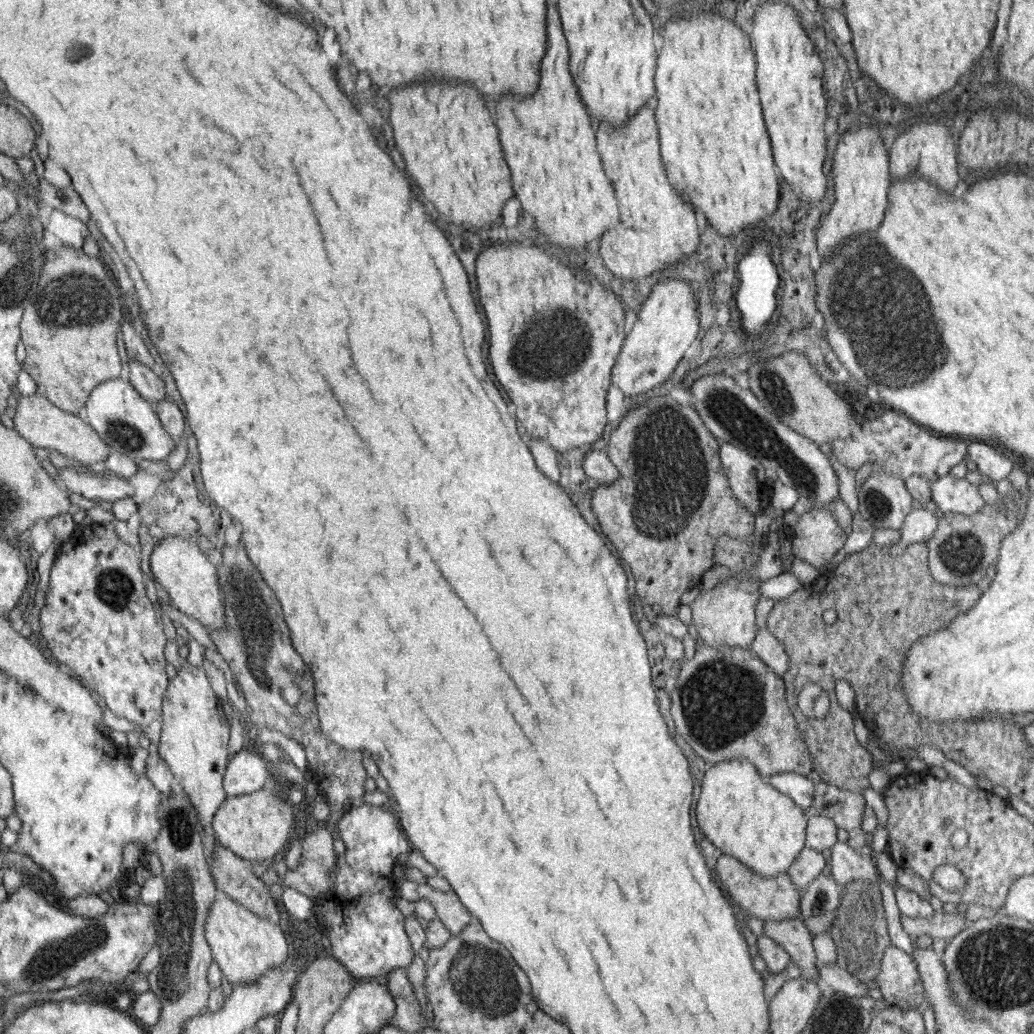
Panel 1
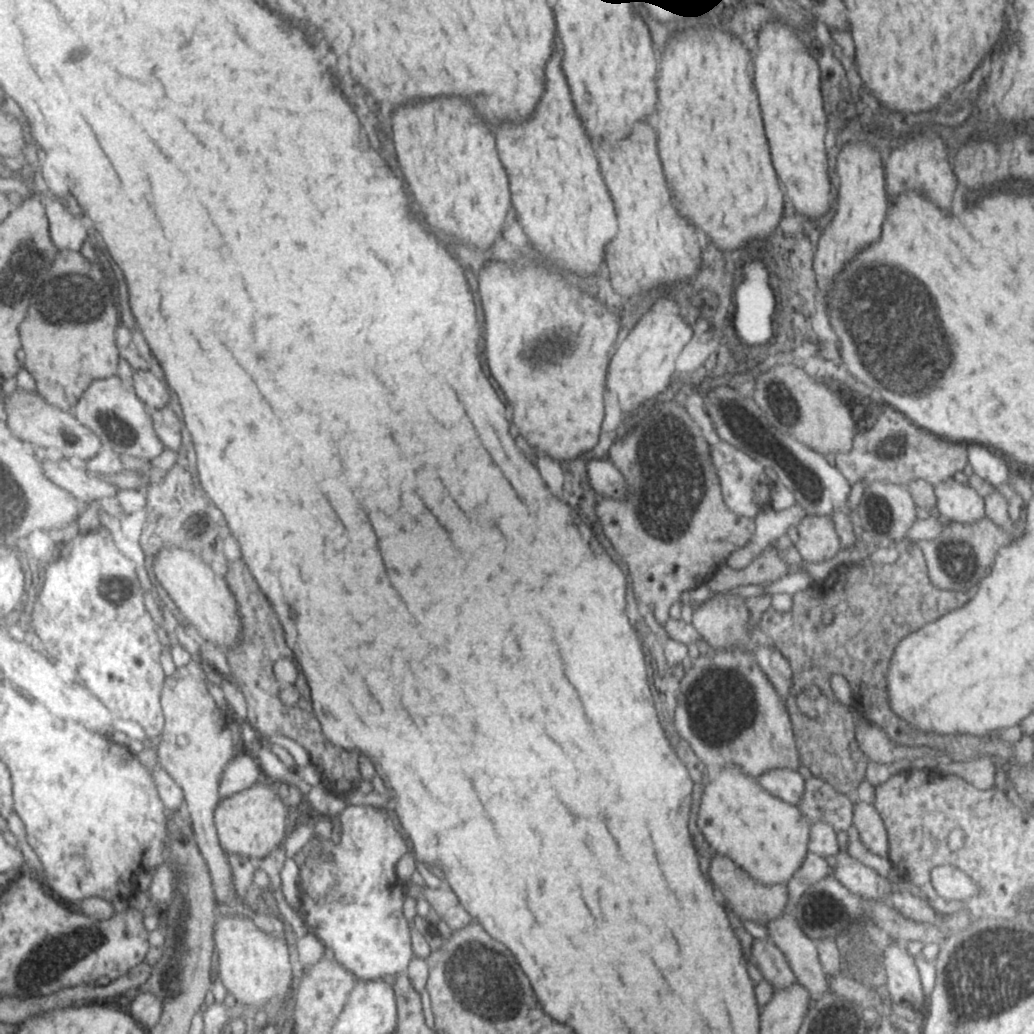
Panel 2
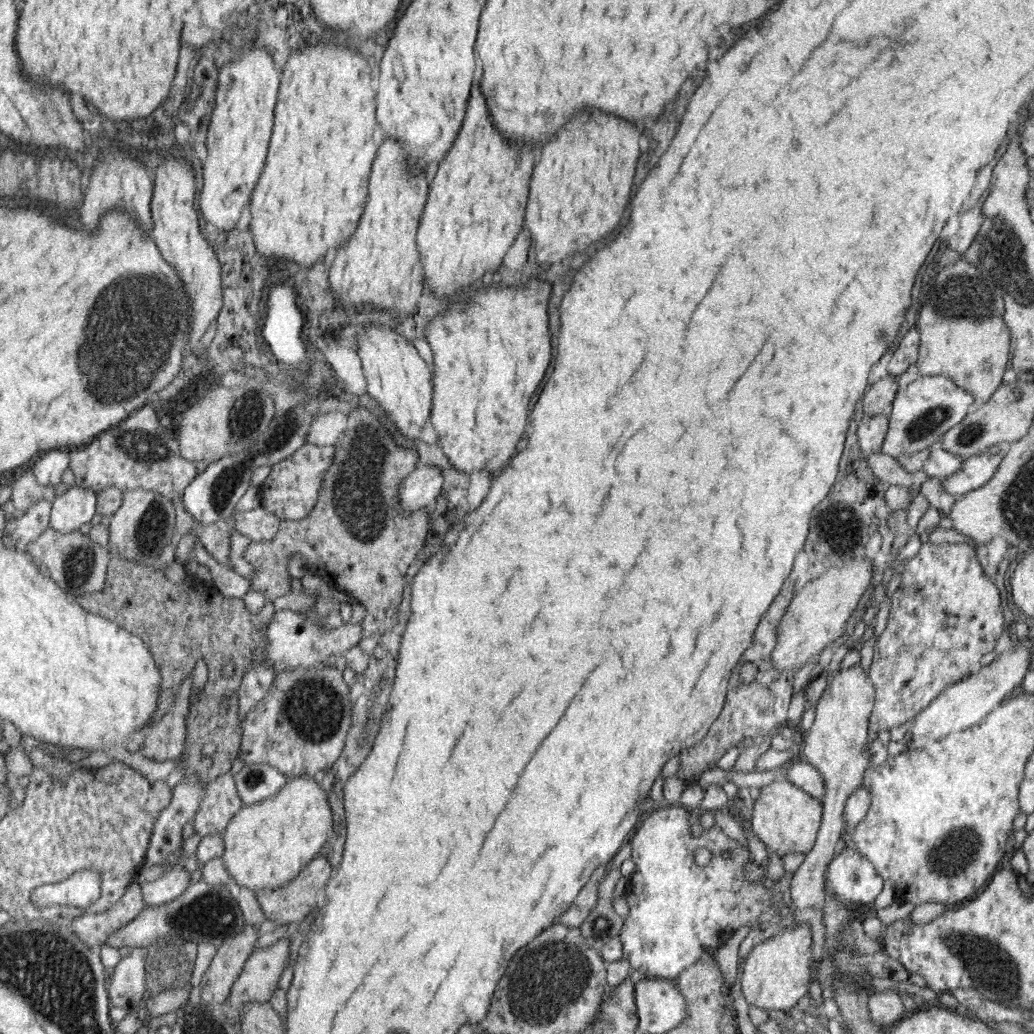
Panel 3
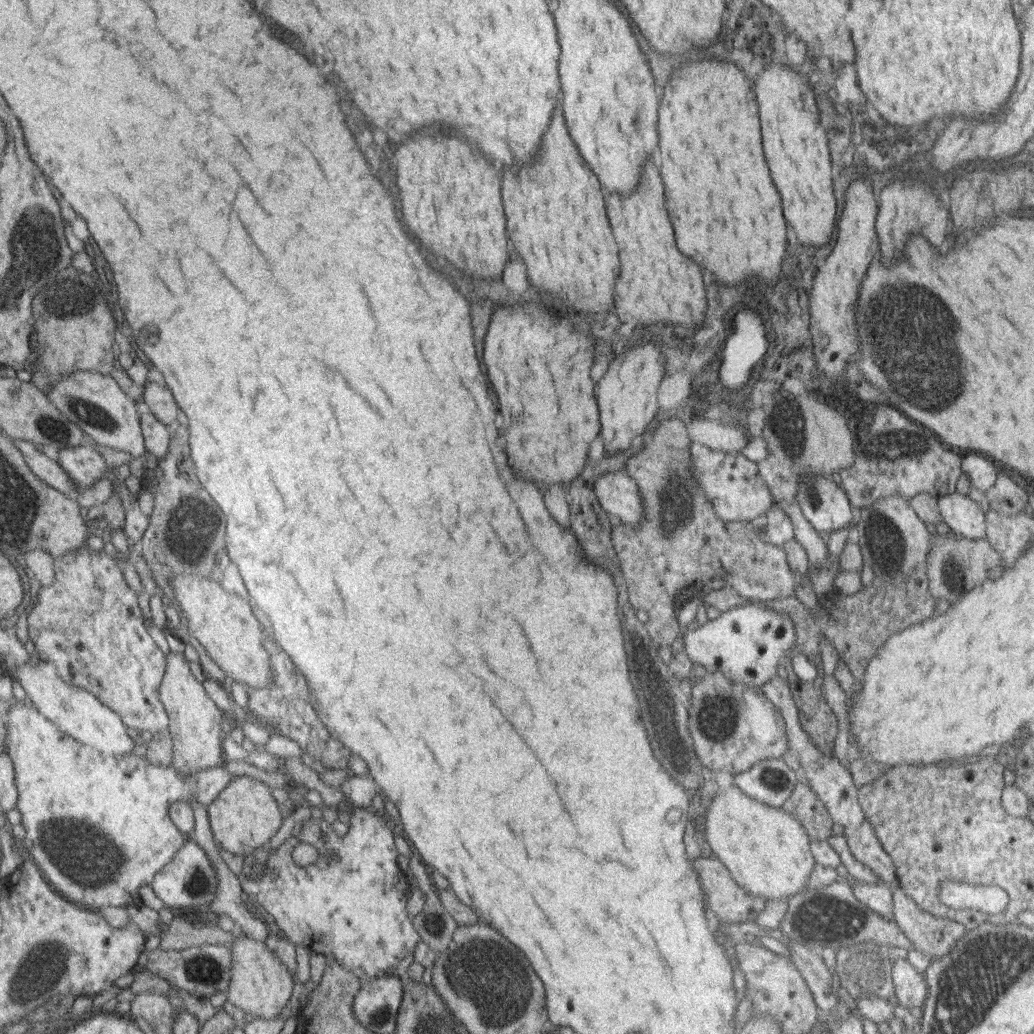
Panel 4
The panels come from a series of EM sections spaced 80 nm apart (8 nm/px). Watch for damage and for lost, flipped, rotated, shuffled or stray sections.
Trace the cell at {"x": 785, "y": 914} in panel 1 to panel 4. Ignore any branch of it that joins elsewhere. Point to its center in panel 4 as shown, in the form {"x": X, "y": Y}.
{"x": 731, "y": 904}

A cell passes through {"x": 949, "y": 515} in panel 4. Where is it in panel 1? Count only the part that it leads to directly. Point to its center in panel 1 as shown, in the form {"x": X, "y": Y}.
{"x": 953, "y": 496}

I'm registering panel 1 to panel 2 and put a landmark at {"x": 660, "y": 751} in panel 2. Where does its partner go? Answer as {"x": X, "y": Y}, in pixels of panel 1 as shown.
{"x": 660, "y": 751}

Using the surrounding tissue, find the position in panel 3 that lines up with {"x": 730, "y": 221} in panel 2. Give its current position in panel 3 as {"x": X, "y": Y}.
{"x": 303, "y": 221}

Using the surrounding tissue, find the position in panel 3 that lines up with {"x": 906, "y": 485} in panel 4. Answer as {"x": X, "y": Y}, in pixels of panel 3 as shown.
{"x": 127, "y": 485}

